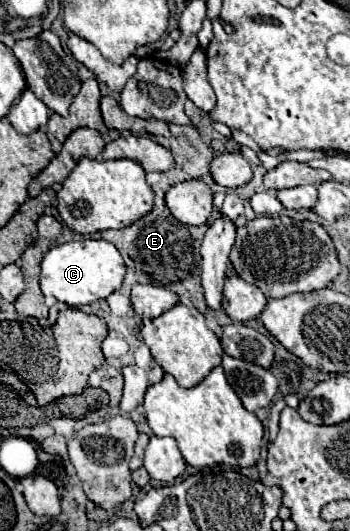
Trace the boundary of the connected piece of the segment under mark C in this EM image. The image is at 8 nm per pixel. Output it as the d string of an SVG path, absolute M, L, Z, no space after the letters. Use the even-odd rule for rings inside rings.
M81 240L53 246L41 262L41 290L45 296L55 296L71 308L93 304L115 292L125 276L125 264L119 250L105 240Z

